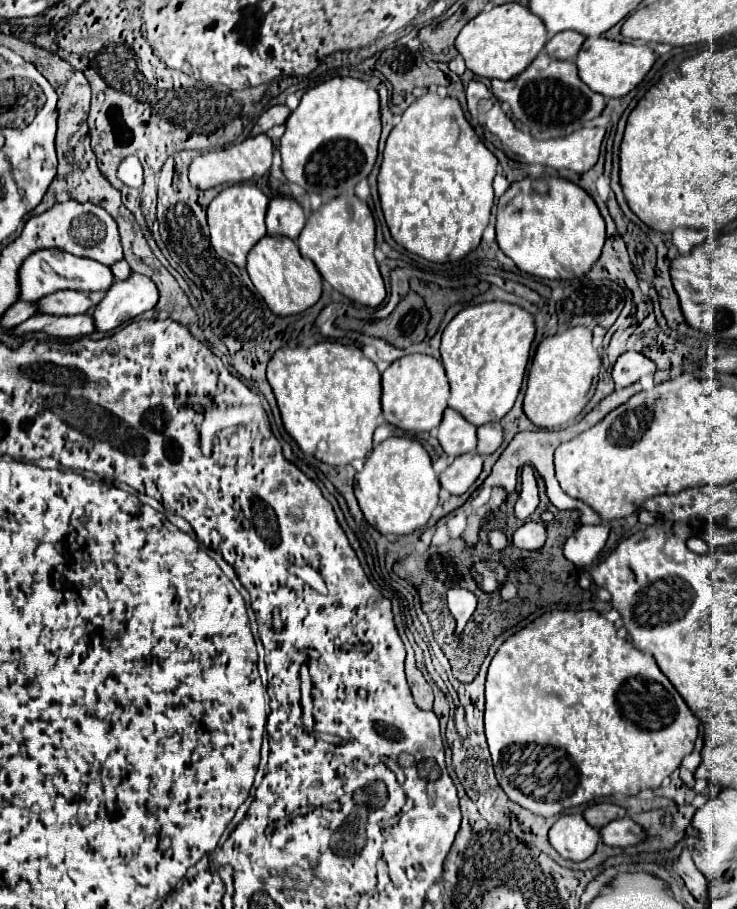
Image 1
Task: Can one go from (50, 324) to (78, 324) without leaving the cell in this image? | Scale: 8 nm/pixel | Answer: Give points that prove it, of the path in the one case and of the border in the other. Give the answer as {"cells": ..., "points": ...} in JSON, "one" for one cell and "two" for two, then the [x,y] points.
{"cells":"one","points":[[64,323]]}

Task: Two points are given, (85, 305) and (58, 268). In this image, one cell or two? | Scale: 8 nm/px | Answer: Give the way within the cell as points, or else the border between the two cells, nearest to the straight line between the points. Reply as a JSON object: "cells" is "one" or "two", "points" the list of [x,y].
{"cells":"two","points":[[35,303],[37,300],[43,299],[46,295],[51,295],[56,291],[72,290],[81,291],[88,294]]}

